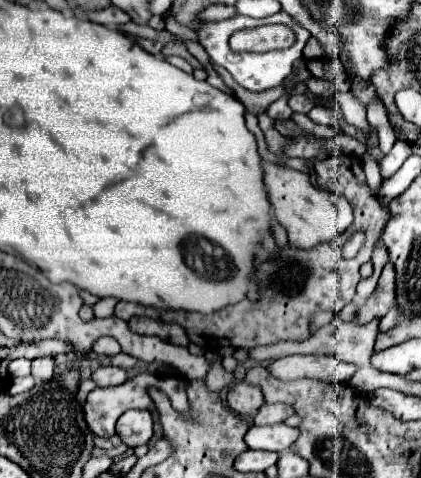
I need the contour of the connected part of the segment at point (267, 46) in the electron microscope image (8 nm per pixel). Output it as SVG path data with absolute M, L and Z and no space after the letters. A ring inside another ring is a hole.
M282 26L282 34L232 34L230 48L236 52L270 52L284 50L296 42L296 34Z

